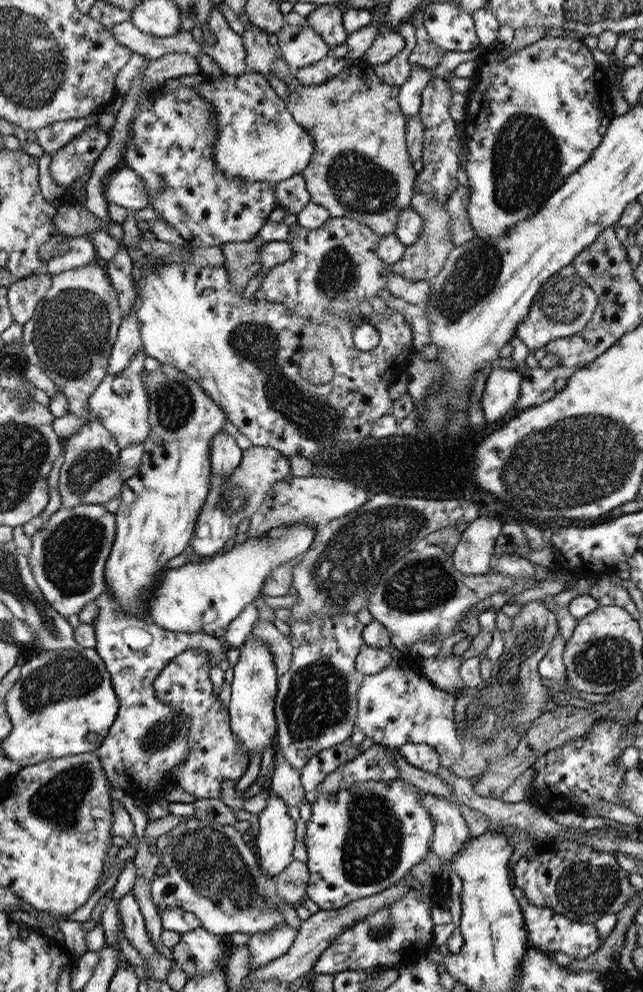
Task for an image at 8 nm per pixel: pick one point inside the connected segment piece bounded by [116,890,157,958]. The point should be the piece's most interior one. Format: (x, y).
(134, 929)

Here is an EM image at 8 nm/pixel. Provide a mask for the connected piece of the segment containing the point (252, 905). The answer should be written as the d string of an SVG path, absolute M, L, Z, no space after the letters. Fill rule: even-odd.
M200 817L183 821L164 835L168 843L161 851L159 862L165 872L150 879L151 899L157 908L157 914L167 906L182 908L195 914L203 929L222 937L227 937L232 932L252 935L285 923L280 909L287 902L277 894L273 880L262 875L257 858L245 845L245 835L235 830L234 826L221 826L213 819Z

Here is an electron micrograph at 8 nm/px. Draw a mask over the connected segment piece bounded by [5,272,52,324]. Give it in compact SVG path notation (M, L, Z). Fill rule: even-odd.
M45 272L23 278L7 288L5 296L12 319L17 324L25 324L32 318L35 306L47 293L52 280Z

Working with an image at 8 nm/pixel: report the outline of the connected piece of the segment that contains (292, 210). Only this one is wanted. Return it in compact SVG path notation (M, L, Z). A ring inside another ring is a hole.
M301 175L291 176L287 180L281 180L273 184L273 193L275 193L276 207L285 207L286 213L298 215L298 213L309 202L309 193L305 189L305 181Z

